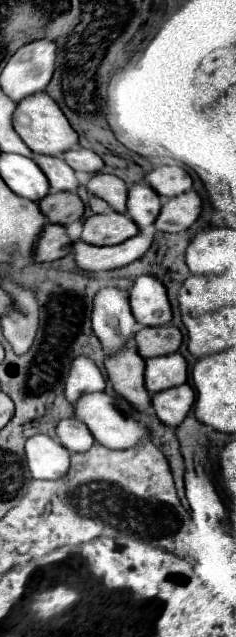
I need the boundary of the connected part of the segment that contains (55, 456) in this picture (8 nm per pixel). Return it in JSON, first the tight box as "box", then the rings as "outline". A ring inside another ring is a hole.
{"box":[25,434,69,480],"outline":[[[45,434],[31,436],[25,442],[25,454],[33,478],[57,480],[69,470],[69,450]]]}

